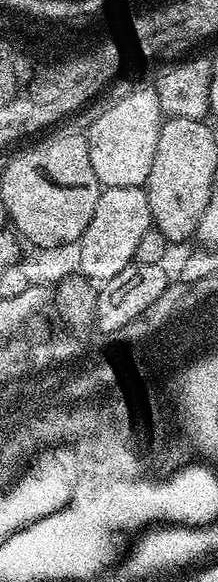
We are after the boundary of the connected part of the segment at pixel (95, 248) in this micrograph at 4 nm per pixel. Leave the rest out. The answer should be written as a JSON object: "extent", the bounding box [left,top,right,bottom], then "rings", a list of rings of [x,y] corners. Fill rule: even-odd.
{"extent":[79,187,153,282],"rings":[[[143,187],[104,188],[98,198],[98,206],[94,206],[94,218],[90,218],[90,226],[86,226],[79,238],[82,250],[81,273],[93,282],[114,278],[114,274],[126,270],[126,266],[135,261],[138,241],[150,227],[153,227],[150,202]]]}

